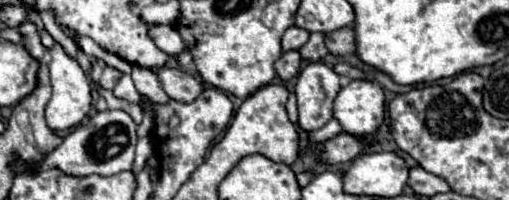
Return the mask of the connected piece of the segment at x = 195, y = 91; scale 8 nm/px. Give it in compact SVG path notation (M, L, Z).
M160 68L158 70L158 78L162 82L164 92L176 102L190 104L202 94L202 84L194 76L182 72L182 70Z

